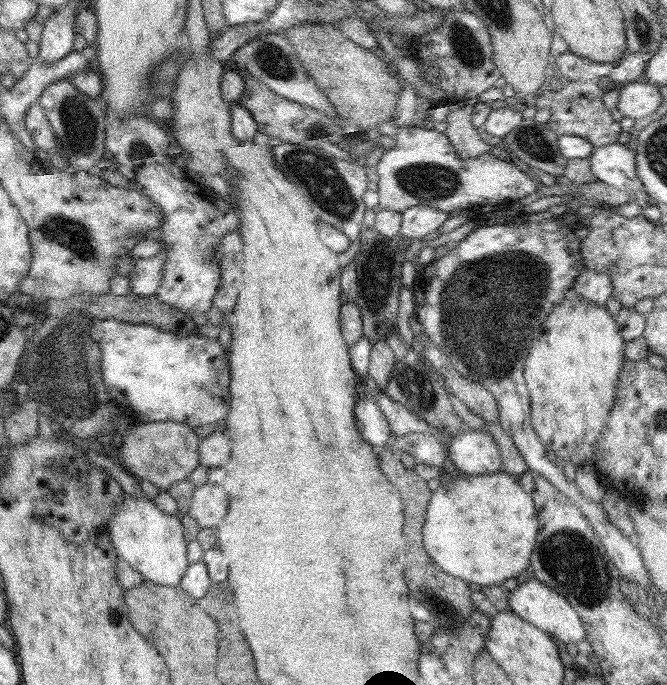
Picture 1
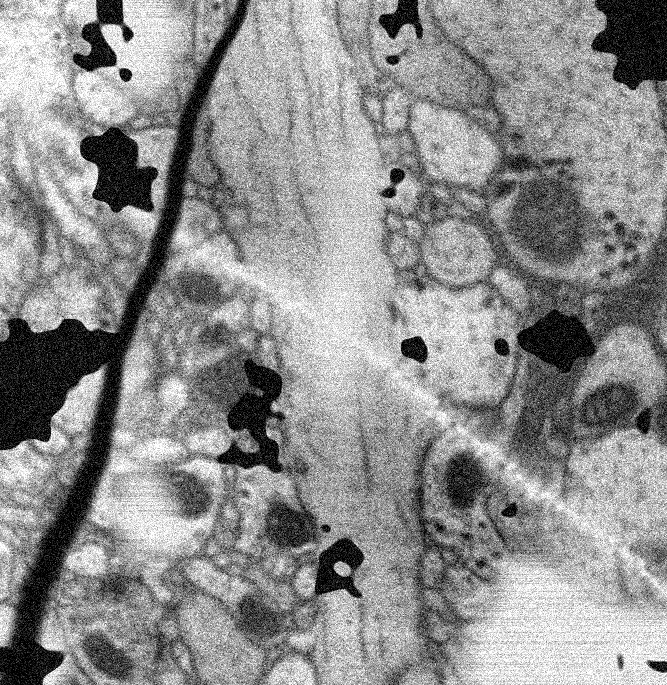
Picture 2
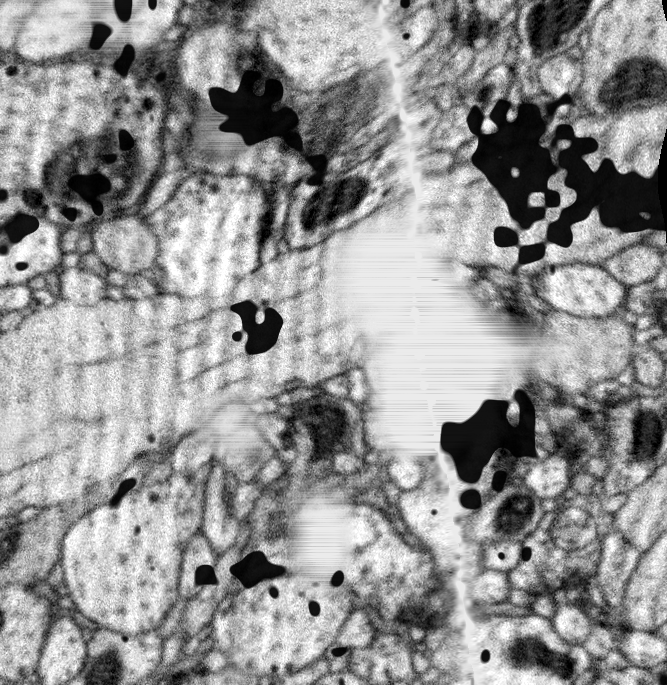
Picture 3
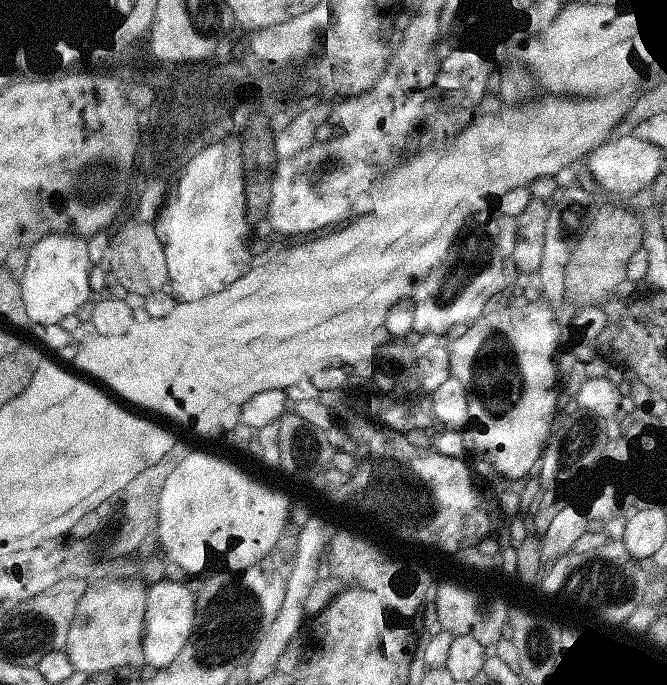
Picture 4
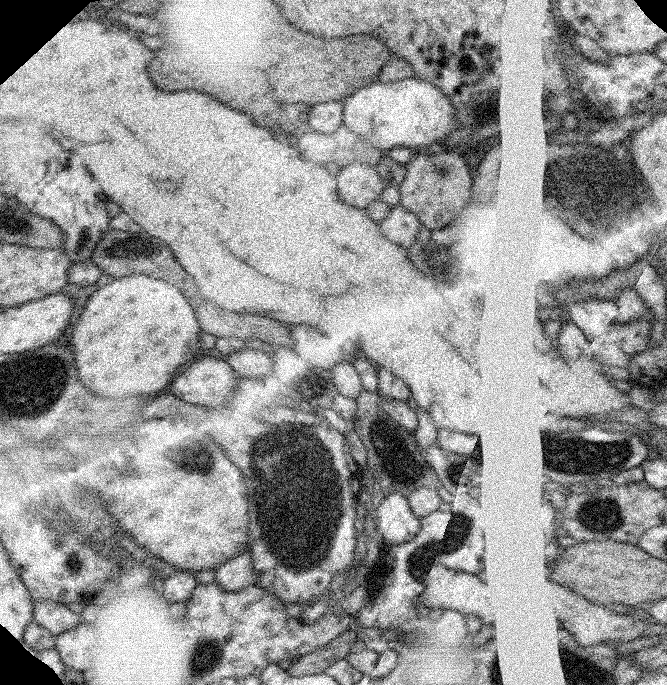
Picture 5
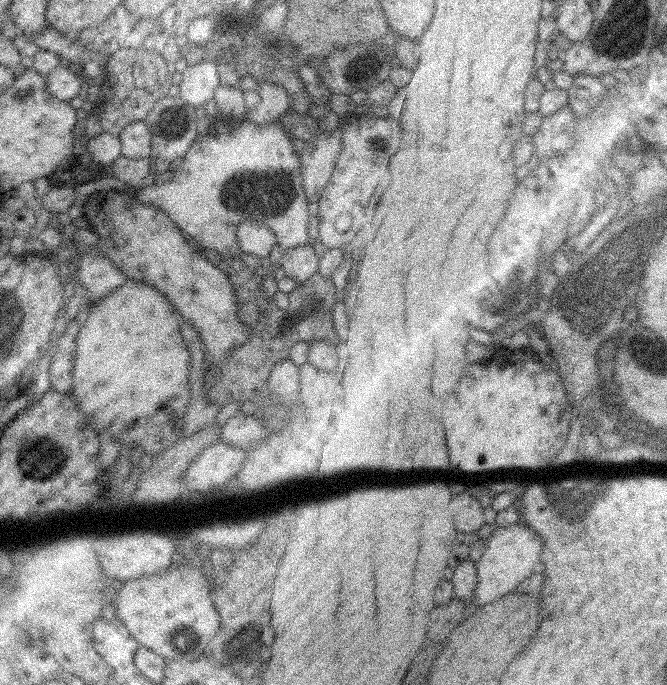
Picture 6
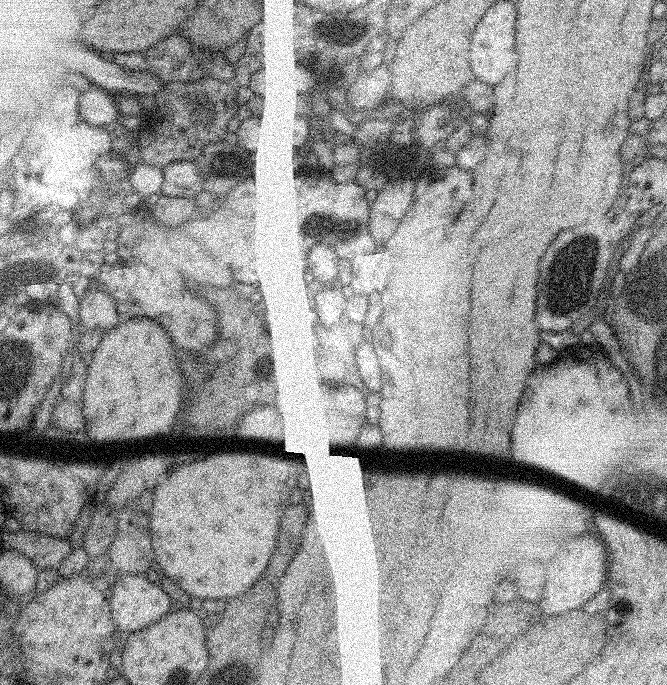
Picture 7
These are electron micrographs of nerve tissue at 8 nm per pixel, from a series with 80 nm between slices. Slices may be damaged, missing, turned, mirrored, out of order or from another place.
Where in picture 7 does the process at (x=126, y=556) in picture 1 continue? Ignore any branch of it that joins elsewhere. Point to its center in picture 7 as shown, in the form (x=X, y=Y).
(x=578, y=571)

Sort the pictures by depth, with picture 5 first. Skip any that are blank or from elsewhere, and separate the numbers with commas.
5, 1, 4, 2, 3, 6, 7

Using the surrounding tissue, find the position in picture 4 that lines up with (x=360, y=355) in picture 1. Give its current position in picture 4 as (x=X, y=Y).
(x=303, y=388)

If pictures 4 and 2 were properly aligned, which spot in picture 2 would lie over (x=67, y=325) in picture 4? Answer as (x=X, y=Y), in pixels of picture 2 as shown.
(x=405, y=137)

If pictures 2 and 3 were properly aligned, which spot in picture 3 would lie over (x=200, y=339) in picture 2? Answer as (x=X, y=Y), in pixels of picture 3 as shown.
(x=295, y=449)

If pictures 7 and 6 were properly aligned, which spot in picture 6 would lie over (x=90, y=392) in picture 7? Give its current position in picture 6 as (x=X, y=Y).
(x=84, y=350)

